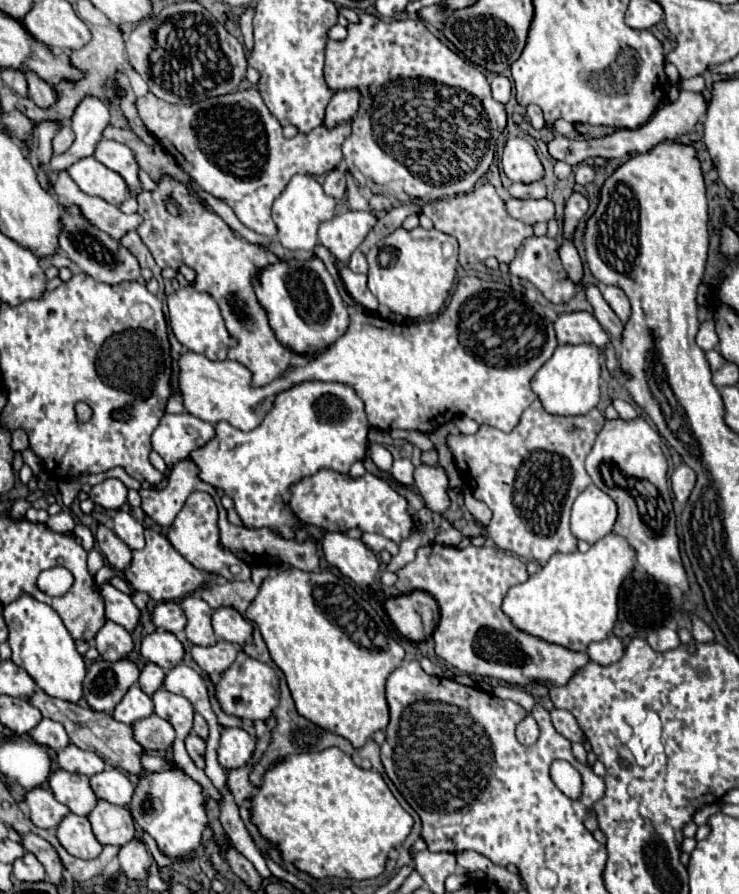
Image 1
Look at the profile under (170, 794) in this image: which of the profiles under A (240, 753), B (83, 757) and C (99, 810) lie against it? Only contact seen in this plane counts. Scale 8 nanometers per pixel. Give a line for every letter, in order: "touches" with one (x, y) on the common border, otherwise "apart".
A: apart
B: apart
C: touches (130, 814)

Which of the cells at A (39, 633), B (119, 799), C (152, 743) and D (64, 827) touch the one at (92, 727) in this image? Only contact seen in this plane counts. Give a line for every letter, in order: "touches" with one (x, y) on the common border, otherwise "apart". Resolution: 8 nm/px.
A: touches (56, 697)
B: touches (115, 767)
C: touches (135, 740)
D: apart

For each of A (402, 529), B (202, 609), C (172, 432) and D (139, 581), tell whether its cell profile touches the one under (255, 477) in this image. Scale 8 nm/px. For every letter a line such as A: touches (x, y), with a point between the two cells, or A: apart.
A: touches (298, 482)
B: apart
C: touches (205, 444)
D: apart

